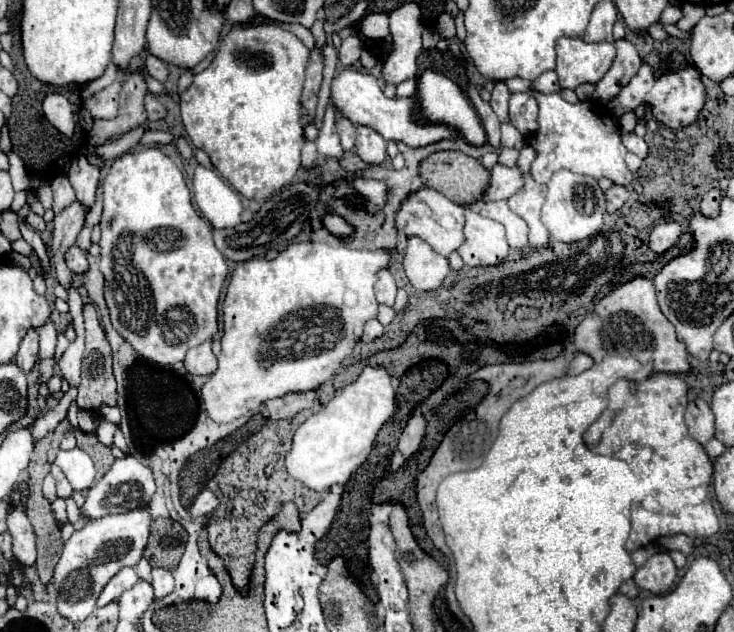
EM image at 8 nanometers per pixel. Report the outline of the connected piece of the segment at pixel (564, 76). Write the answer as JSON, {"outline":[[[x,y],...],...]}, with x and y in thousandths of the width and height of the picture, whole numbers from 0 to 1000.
{"outline":[[[763,60],[757,66],[757,82],[757,117],[763,139],[785,139],[798,130],[812,133],[828,114],[839,89],[837,70],[801,70],[790,60]]]}

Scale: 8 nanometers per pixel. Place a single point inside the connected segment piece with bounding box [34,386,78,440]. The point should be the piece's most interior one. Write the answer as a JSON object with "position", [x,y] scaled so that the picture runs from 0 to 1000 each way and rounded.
{"position":[64,669]}

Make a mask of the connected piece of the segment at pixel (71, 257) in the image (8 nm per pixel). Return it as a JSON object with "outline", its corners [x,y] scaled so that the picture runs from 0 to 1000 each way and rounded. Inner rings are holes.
{"outline":[[[98,389],[93,399],[90,399],[90,418],[98,430],[104,434],[117,434],[120,430],[120,411],[117,411],[117,402],[106,392],[106,389]]]}

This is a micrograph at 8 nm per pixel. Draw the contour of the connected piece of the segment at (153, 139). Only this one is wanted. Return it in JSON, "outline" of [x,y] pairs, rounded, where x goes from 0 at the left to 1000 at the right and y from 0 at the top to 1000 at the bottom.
{"outline":[[[199,209],[196,218],[193,218],[193,228],[204,228],[204,231],[213,231],[213,228],[232,228],[237,222],[237,212],[232,209]]]}

